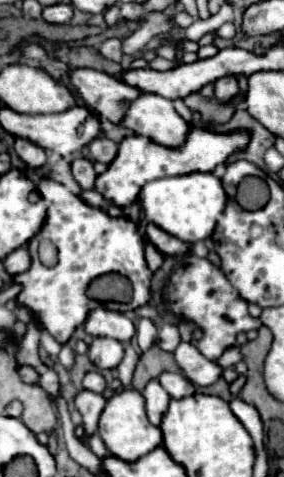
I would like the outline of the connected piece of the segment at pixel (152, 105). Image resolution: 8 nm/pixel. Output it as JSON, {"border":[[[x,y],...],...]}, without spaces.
{"border":[[[141,93],[129,101],[121,125],[167,147],[179,147],[189,133],[189,123],[175,111],[173,101],[155,93]]]}

